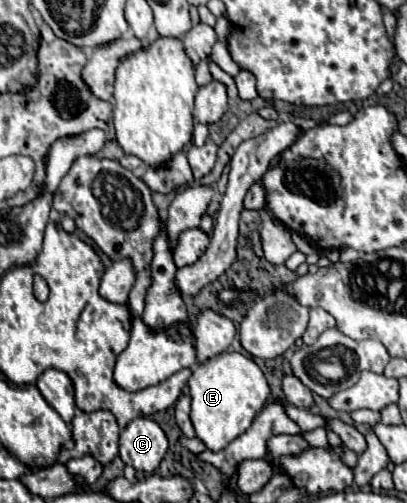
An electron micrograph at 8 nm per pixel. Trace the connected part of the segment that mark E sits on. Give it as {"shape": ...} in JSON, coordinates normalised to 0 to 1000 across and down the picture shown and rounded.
{"shape":[[[550,700],[501,724],[482,724],[462,755],[462,783],[472,791],[467,835],[482,867],[521,899],[550,895],[575,871],[604,859],[663,791],[658,759],[644,736],[614,708],[590,700]]]}

